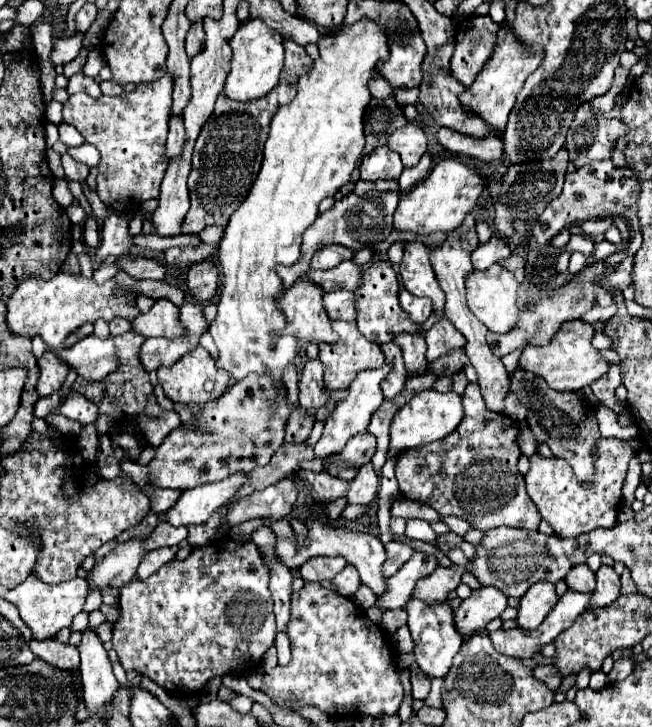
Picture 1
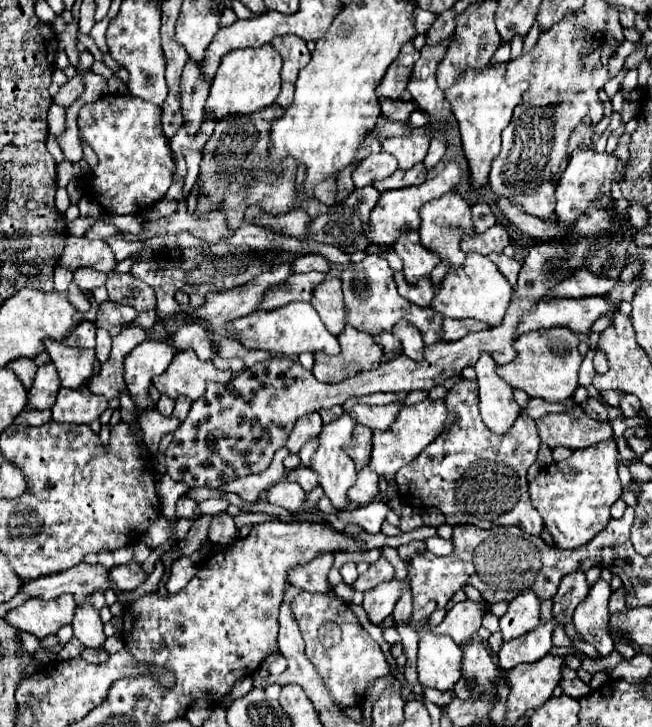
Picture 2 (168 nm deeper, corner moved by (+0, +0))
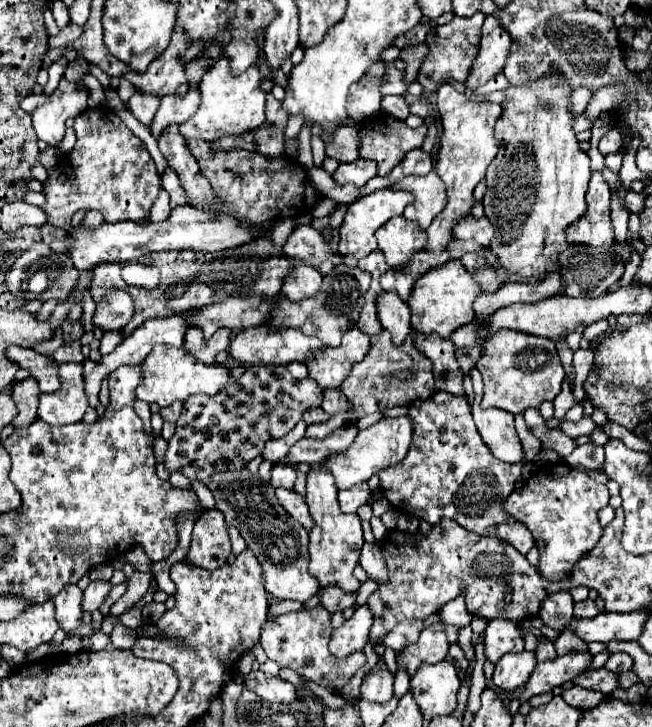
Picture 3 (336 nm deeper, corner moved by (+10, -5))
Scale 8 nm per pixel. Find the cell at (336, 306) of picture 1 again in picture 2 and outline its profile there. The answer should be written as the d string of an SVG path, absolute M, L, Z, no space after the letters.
M332 275L328 283L320 283L310 303L318 311L328 331L338 335L342 327L346 325L346 303L344 303L344 293L342 293L342 281Z

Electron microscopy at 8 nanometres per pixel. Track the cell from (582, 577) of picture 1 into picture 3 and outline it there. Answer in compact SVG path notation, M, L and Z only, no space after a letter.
M556 592L542 602L538 616L544 622L544 626L562 630L572 620L572 606L574 606L574 600L570 592Z

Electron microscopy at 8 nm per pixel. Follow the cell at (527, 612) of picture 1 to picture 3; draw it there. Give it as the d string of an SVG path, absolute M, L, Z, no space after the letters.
M490 620L488 630L486 630L486 646L484 646L484 656L488 662L496 664L504 654L508 652L522 652L524 650L524 640L518 636L518 624L510 620Z

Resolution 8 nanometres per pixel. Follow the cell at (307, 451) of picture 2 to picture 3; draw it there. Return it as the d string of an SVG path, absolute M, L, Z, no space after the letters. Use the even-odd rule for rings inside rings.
M382 330L380 336L372 336L370 338L370 350L368 350L368 354L364 356L362 362L358 362L352 368L352 372L348 374L348 378L342 382L340 390L344 392L344 396L350 402L350 412L342 412L342 414L336 414L332 418L328 418L326 422L308 426L306 436L322 440L330 432L334 432L336 428L340 428L342 424L358 422L366 414L380 412L384 408L408 406L414 400L426 400L426 398L430 398L436 392L436 388L434 388L434 376L432 376L432 364L430 364L430 360L422 352L418 352L418 348L414 346L412 336L408 336L400 346L394 346L392 340L390 340L390 334L386 330ZM394 372L410 372L412 378L406 378L406 380L392 378L390 380L390 376Z

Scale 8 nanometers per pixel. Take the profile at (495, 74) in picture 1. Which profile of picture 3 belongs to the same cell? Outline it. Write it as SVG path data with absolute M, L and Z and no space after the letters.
M444 84L438 90L438 110L442 118L442 138L440 148L436 154L436 172L444 180L448 188L448 204L446 208L434 218L428 228L428 244L422 252L410 258L404 268L390 268L382 278L380 284L384 290L396 290L402 300L408 300L412 284L426 274L434 266L442 266L450 260L448 244L454 240L454 224L464 218L474 206L474 188L486 176L486 168L500 152L500 144L494 138L494 124L502 116L502 108L498 104L478 104L470 102L464 94L458 94L450 84Z

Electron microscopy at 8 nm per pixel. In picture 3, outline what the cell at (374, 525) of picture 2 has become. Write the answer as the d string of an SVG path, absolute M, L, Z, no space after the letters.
M278 488L276 490L276 496L278 500L282 502L282 506L286 508L286 512L298 520L304 528L312 528L312 520L310 520L310 512L308 512L308 506L306 506L306 500L304 496L296 494L294 490L284 490L284 488Z

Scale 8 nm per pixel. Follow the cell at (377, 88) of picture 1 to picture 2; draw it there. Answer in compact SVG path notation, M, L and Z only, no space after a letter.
M380 99L382 105L382 117L386 119L396 119L396 121L406 121L408 115L416 109L416 105L412 101L390 101L390 99Z

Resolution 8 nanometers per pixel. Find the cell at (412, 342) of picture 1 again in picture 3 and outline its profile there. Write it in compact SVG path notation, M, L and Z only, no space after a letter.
M384 290L378 298L378 320L392 334L394 344L402 344L410 334L410 308L396 292Z

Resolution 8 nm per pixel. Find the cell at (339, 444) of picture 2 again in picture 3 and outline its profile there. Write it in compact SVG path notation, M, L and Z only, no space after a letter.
M310 470L306 484L306 502L310 508L310 516L314 520L314 528L310 530L310 564L308 572L320 582L322 588L338 586L344 592L356 592L360 588L358 578L354 578L352 570L358 564L360 548L364 544L360 518L356 514L342 514L338 508L338 490L334 486L334 478L326 470Z

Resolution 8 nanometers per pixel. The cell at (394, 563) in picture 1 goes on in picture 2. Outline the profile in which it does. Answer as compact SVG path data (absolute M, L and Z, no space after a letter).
M380 557L376 563L368 565L368 569L356 579L356 583L352 587L364 593L364 591L370 591L378 583L384 583L384 581L388 581L392 577L394 577L394 565L388 559Z

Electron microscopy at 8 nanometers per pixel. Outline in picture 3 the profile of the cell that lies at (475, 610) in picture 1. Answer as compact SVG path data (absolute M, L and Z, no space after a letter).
M432 624L422 630L420 638L414 644L408 644L396 656L398 670L406 670L408 676L414 676L418 666L436 664L446 660L448 656L448 640L444 634L444 624Z

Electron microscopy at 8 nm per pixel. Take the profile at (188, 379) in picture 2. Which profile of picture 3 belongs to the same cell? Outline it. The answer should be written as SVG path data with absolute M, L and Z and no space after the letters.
M152 348L150 356L142 362L142 384L136 388L136 398L144 400L148 404L158 404L160 408L170 406L174 400L186 400L192 394L206 394L214 396L218 394L230 380L230 374L224 366L218 364L202 364L194 360L190 354L186 354L182 348Z

